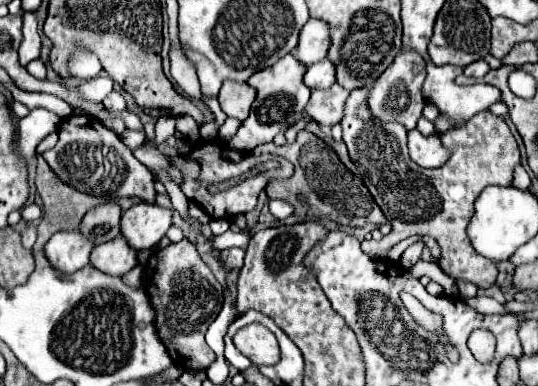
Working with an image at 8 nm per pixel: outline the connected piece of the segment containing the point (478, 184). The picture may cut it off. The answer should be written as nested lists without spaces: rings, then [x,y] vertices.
[[[367,87],[355,89],[351,91],[347,103],[345,103],[345,115],[341,119],[341,127],[343,127],[343,141],[349,149],[349,157],[351,161],[357,165],[359,175],[363,177],[367,189],[371,191],[375,203],[381,207],[383,215],[391,221],[393,231],[391,231],[391,243],[407,239],[411,235],[431,235],[437,239],[437,243],[441,245],[441,259],[439,259],[439,267],[451,275],[453,279],[459,281],[467,281],[473,283],[477,287],[491,287],[497,279],[497,263],[491,259],[481,257],[469,243],[467,237],[467,225],[473,217],[473,203],[479,197],[479,193],[489,187],[489,185],[511,185],[513,179],[513,169],[519,163],[519,147],[517,141],[511,133],[511,129],[507,127],[503,117],[497,117],[489,111],[477,113],[473,119],[469,119],[461,129],[453,129],[449,133],[441,135],[441,143],[449,149],[449,159],[443,167],[437,169],[423,169],[417,167],[417,163],[413,163],[407,155],[407,131],[405,127],[401,127],[399,123],[383,123],[379,119],[375,119],[369,113],[367,107]]]

